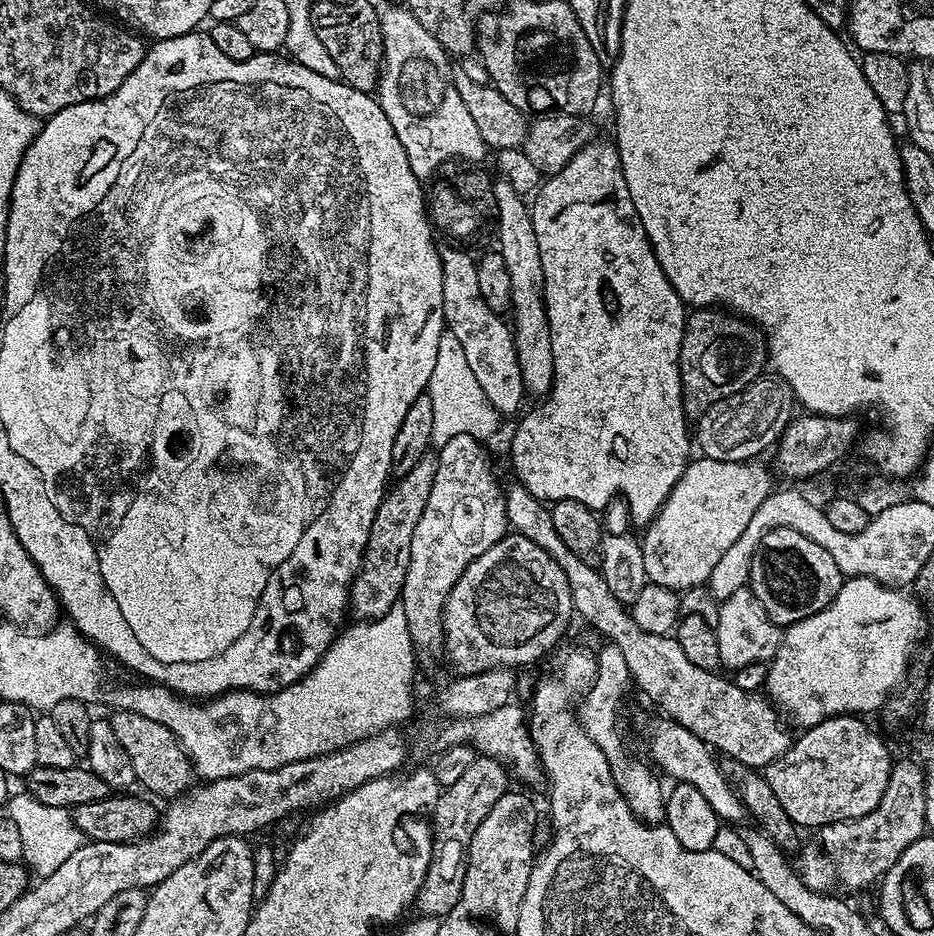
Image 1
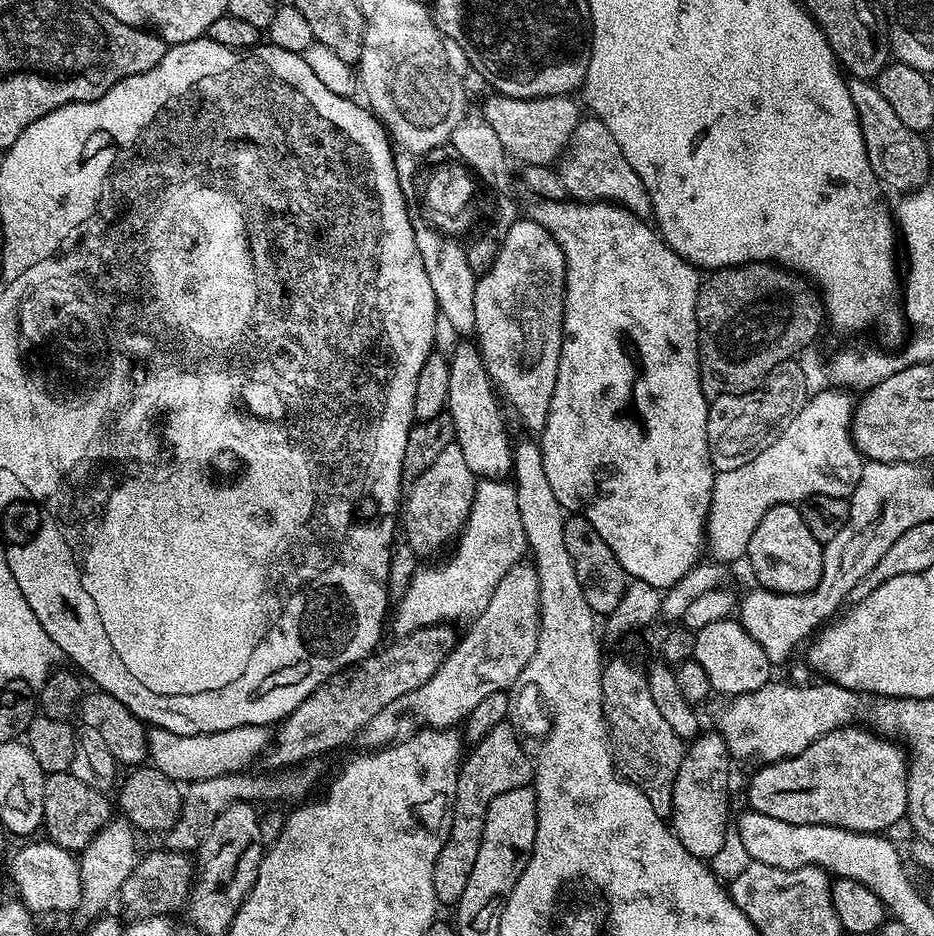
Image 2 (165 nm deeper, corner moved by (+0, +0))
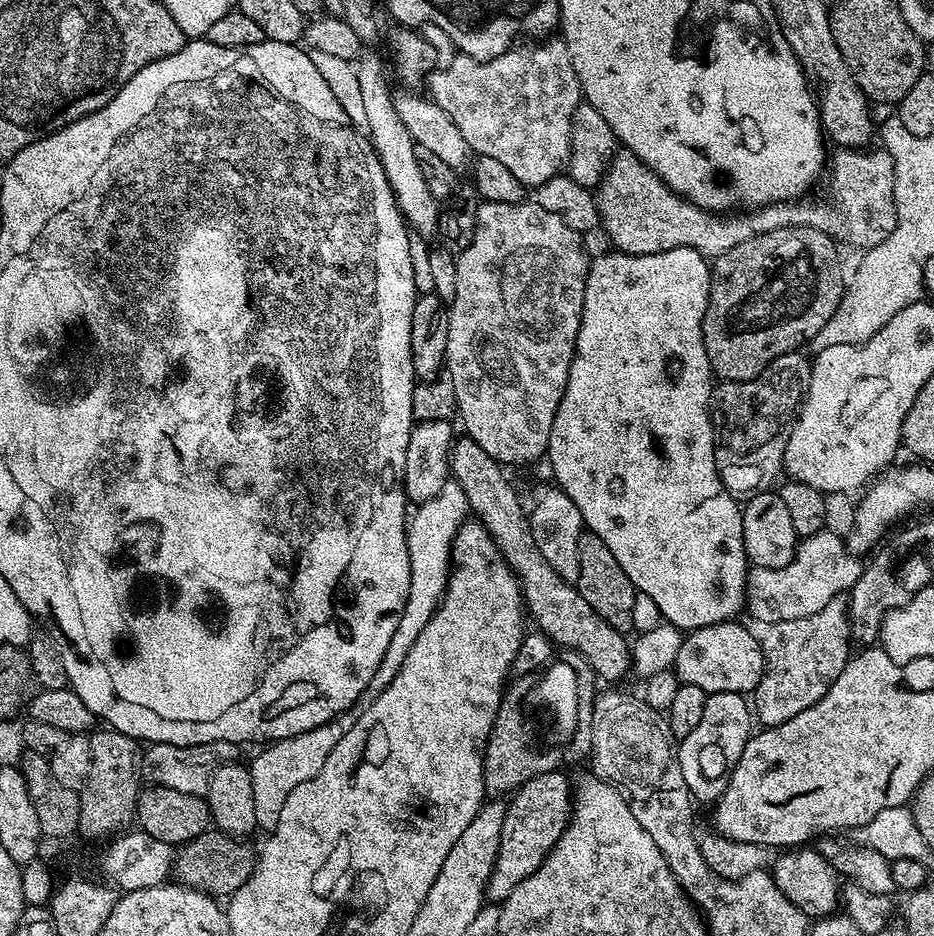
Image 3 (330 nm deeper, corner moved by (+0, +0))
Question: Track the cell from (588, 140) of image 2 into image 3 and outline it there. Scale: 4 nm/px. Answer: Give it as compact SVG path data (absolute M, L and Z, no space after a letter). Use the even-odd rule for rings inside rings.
M840 146L835 151L830 156L832 196L840 204L811 204L808 198L800 198L795 202L769 204L767 208L758 208L747 214L705 212L703 208L670 190L670 186L662 183L660 176L647 168L634 153L617 151L594 192L602 232L612 239L611 247L615 251L631 256L693 248L706 258L715 258L726 254L726 250L734 250L734 246L739 246L741 242L758 234L790 226L817 228L827 236L841 241L844 239L846 243L860 248L859 250L878 246L883 240L890 238L896 228L894 162L890 154L880 146L871 150Z

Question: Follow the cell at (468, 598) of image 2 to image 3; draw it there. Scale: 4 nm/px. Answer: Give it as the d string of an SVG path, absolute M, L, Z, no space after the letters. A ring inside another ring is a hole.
M449 478L442 490L434 498L423 501L413 518L409 519L407 534L407 552L410 558L410 589L407 594L406 606L403 607L402 618L398 620L398 627L390 638L390 644L386 648L382 662L366 690L359 695L359 698L348 707L348 716L358 722L370 706L375 702L378 694L386 690L386 686L397 677L398 670L404 668L408 660L409 652L414 642L421 636L422 630L429 624L433 613L441 603L445 589L447 588L448 577L452 572L452 549L455 536L461 529L464 515L469 515L470 509L466 494L463 492L460 482Z

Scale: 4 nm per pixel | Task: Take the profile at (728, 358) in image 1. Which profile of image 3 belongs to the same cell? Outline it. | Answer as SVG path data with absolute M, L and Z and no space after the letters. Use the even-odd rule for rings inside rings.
M790 226L758 234L734 250L715 257L711 265L710 298L704 315L702 334L717 381L746 382L758 378L779 356L797 351L800 343L810 342L834 318L844 297L846 272L840 265L837 241L822 230L810 226Z

